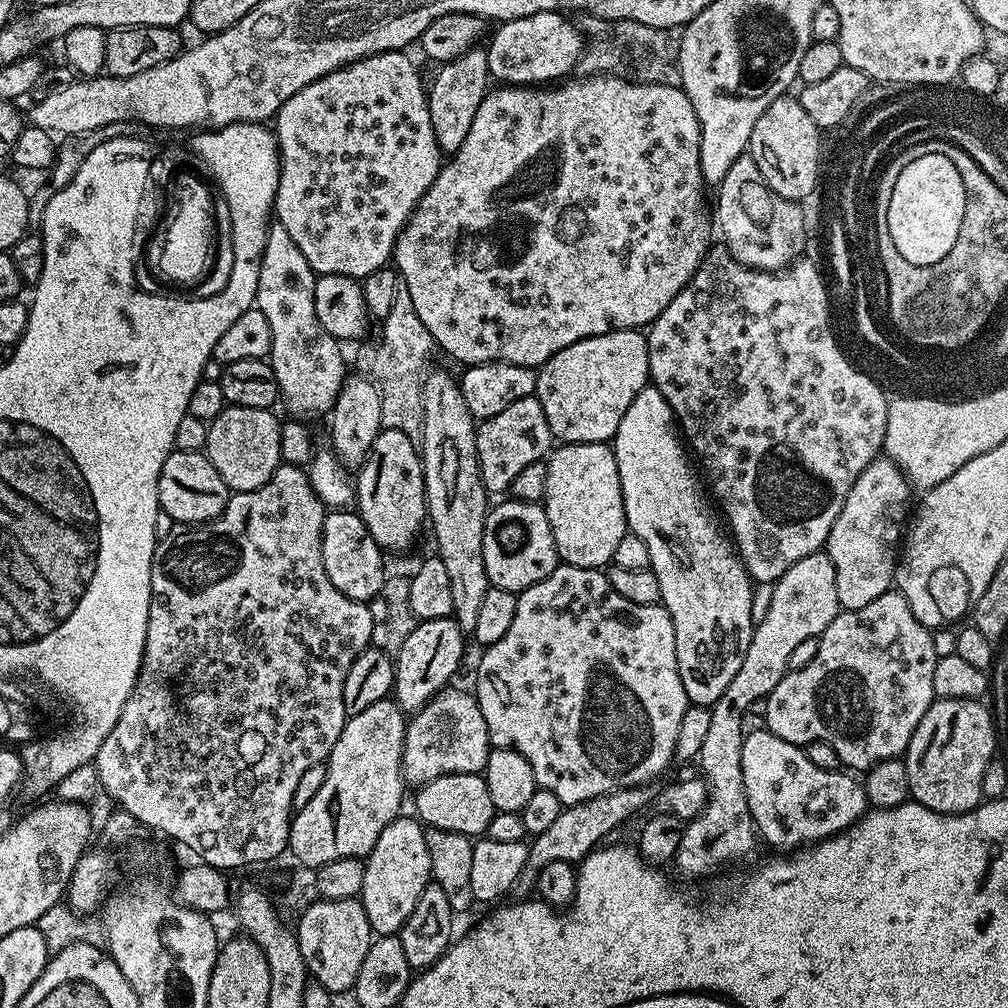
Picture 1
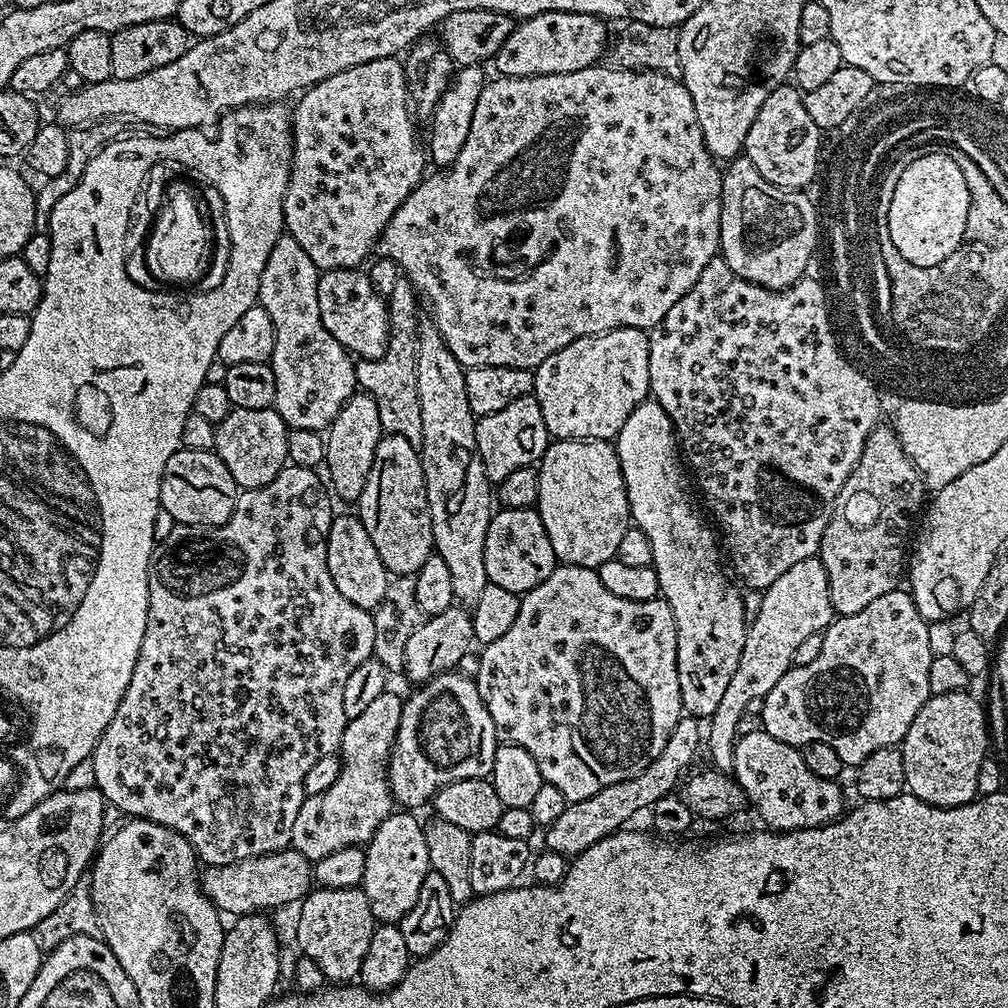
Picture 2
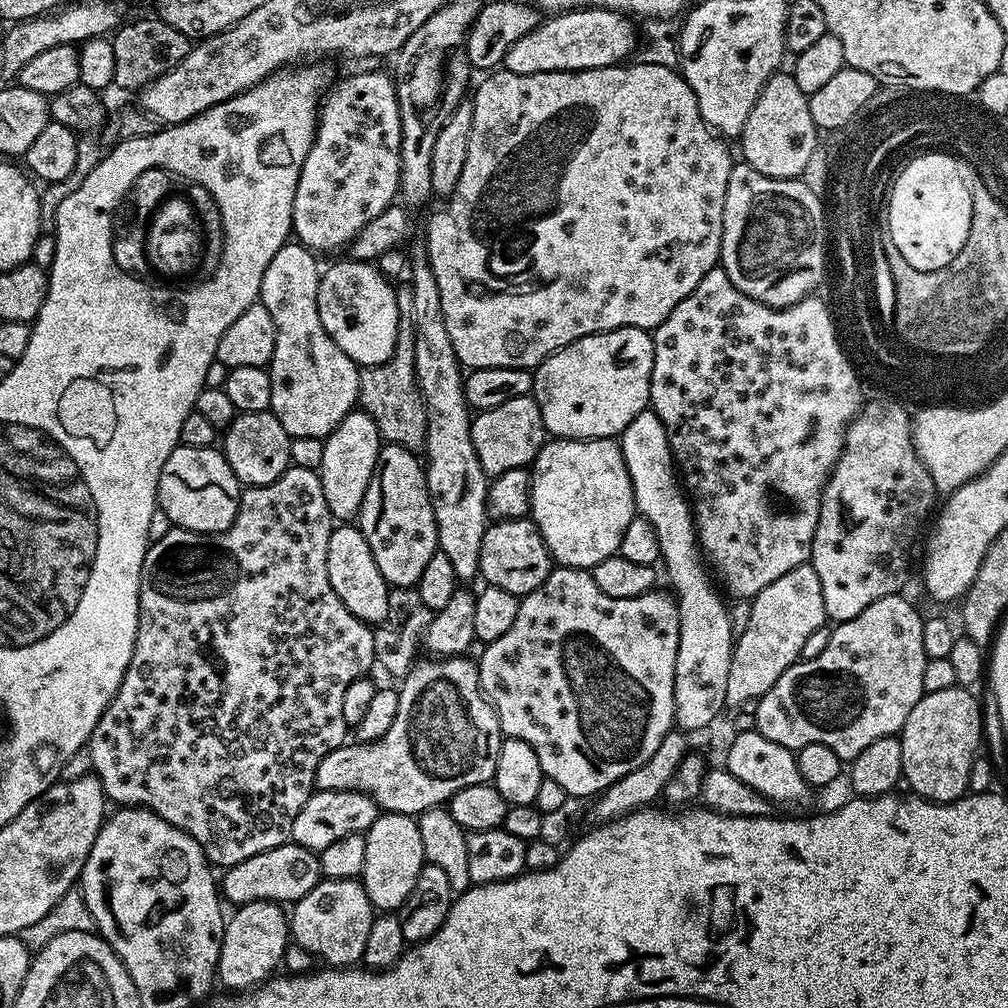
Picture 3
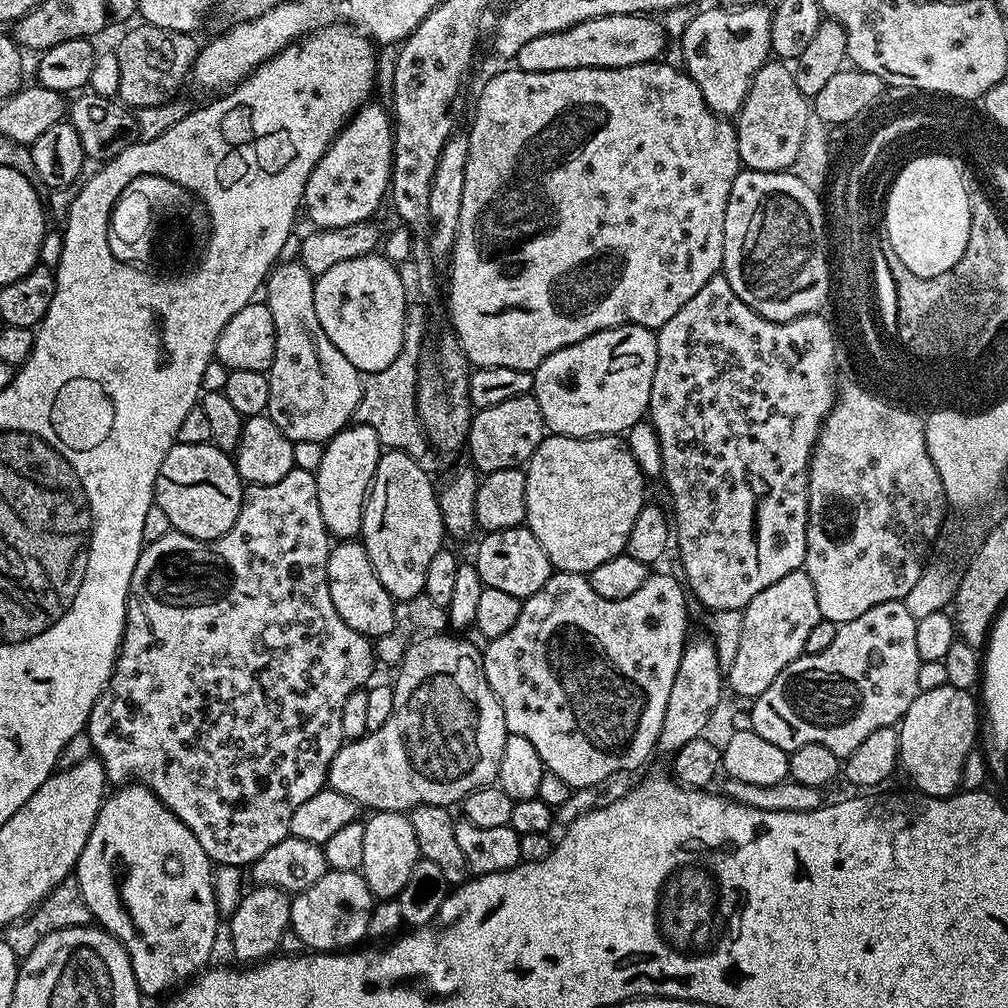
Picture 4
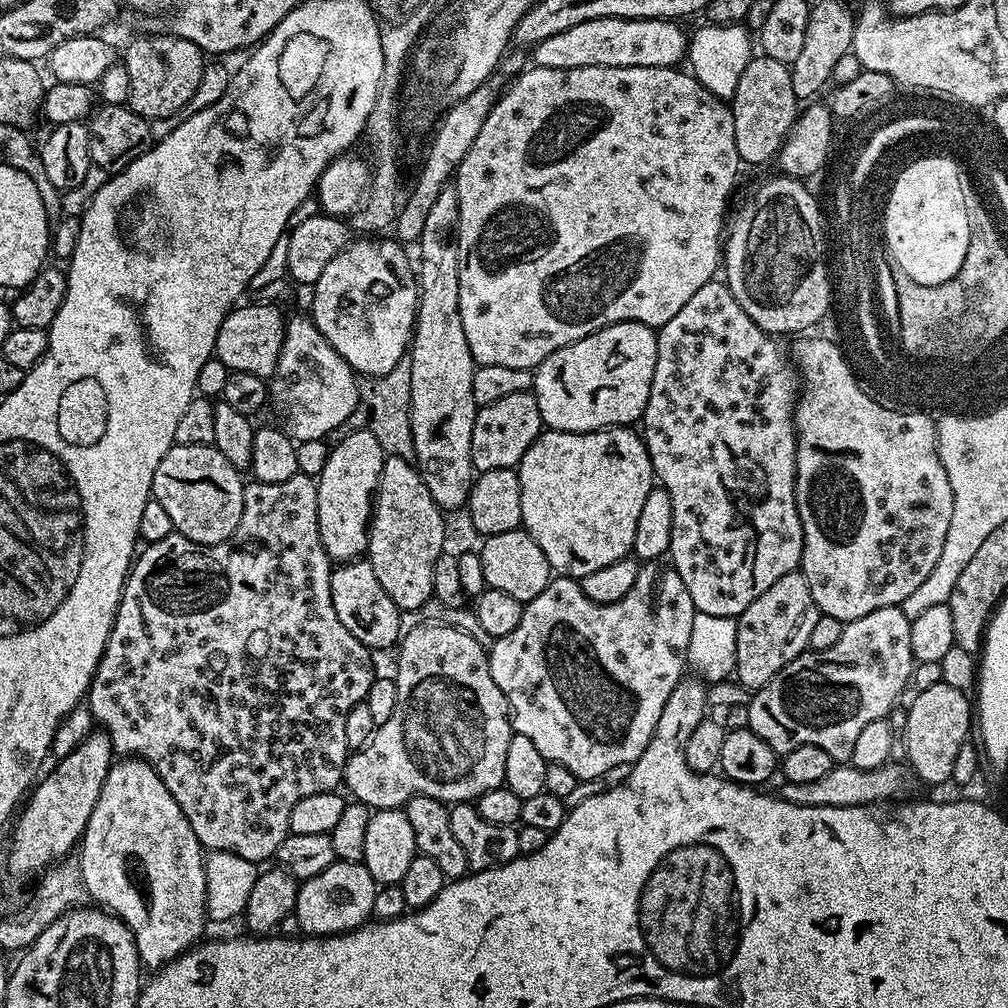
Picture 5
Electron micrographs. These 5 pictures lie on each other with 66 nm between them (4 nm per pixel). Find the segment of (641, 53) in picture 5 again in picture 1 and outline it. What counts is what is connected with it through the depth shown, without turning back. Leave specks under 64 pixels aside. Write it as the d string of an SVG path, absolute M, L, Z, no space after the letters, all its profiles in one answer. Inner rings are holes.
M557 10L503 21L486 44L489 77L504 86L544 86L567 77L584 52L586 40L577 25L563 15L567 16Z

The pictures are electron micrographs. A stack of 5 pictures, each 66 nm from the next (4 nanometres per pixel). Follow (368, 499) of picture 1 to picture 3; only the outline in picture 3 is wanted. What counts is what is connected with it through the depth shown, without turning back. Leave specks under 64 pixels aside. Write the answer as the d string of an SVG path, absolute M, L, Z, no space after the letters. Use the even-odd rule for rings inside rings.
M385 443L378 454L378 471L374 480L380 483L380 509L373 520L362 524L362 531L374 560L389 587L408 590L415 587L426 565L438 551L436 519L428 493L425 465L415 451L397 444Z

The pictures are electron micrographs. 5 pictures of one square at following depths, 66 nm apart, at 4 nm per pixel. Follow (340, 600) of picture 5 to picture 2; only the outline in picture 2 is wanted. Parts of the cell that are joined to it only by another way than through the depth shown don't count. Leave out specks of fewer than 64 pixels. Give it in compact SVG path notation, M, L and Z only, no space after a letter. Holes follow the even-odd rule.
M354 514L337 515L331 524L327 542L326 562L330 566L330 578L334 578L334 586L338 586L338 591L345 598L350 598L354 606L369 610L377 608L388 593L390 573L378 556L374 542L370 542L365 524Z

